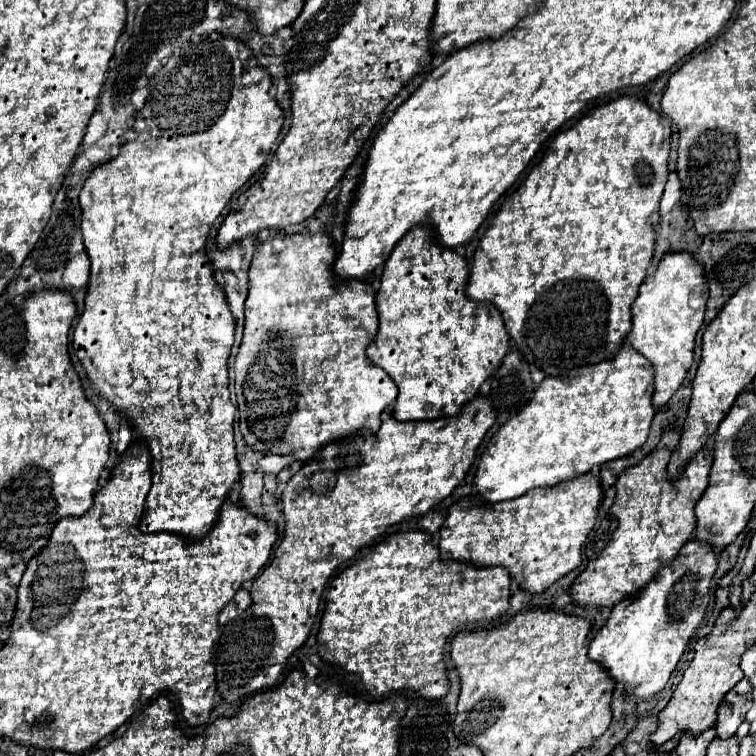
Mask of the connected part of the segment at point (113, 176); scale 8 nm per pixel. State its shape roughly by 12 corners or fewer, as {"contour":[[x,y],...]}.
{"contour":[[217,34],[81,190],[73,348],[147,442],[139,528],[239,478],[205,242],[283,128]]}

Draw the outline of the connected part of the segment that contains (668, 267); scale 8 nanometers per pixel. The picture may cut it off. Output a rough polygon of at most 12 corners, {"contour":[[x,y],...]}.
{"contour":[[667,252],[631,306],[627,342],[655,368],[655,408],[693,364],[709,288]]}

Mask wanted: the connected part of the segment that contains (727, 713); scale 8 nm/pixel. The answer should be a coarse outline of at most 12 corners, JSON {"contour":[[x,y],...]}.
{"contour":[[743,678],[717,710],[717,738],[735,736],[751,708]]}

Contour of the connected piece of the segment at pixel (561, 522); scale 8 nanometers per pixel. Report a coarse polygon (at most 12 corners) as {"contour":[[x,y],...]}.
{"contour":[[587,472],[449,508],[441,558],[543,592],[581,564],[603,492]]}

